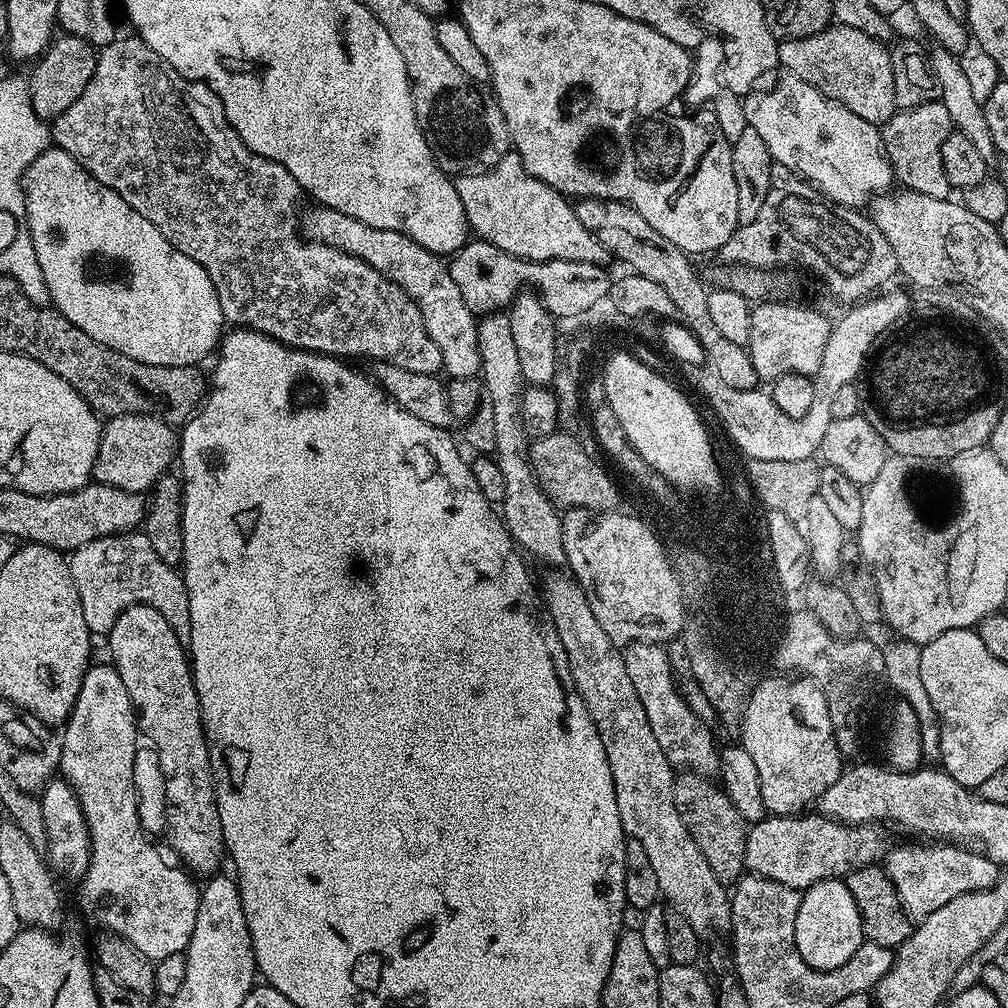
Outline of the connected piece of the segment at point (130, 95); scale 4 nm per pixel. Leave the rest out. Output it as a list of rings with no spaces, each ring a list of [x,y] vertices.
[[[116,38],[111,44],[99,49],[96,65],[94,66],[94,78],[82,90],[82,98],[74,102],[56,119],[51,121],[50,131],[55,147],[66,150],[66,154],[73,156],[80,165],[102,186],[110,186],[110,190],[122,197],[142,218],[150,218],[158,230],[173,244],[182,254],[194,258],[210,274],[210,282],[214,282],[214,290],[218,294],[218,306],[222,306],[222,314],[229,325],[237,329],[250,328],[277,340],[280,344],[287,344],[289,348],[298,348],[306,352],[319,352],[325,356],[337,358],[352,358],[348,356],[365,356],[368,362],[381,360],[390,366],[402,366],[402,370],[414,370],[414,374],[437,375],[443,369],[442,350],[434,346],[434,338],[426,334],[426,326],[422,322],[422,314],[418,306],[407,294],[402,291],[390,278],[378,274],[374,266],[362,262],[358,257],[346,254],[342,250],[334,250],[334,246],[326,246],[319,242],[305,240],[298,231],[298,217],[301,215],[300,196],[302,189],[300,183],[286,170],[286,166],[278,166],[278,162],[262,158],[256,152],[251,152],[242,142],[242,138],[230,126],[230,122],[224,116],[224,107],[218,98],[218,94],[203,80],[187,80],[178,70],[174,70],[165,62],[146,42],[138,38],[122,40]]]

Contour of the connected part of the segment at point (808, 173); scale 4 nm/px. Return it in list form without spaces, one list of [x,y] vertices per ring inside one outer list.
[[[792,76],[790,82],[792,85],[789,86],[788,92],[785,92],[785,86],[780,84],[776,89],[772,88],[766,92],[753,90],[743,97],[746,122],[749,128],[758,130],[758,135],[765,140],[766,150],[770,150],[773,161],[786,166],[795,176],[802,177],[827,200],[833,200],[835,204],[847,208],[863,209],[873,198],[887,193],[893,187],[894,177],[892,163],[884,153],[880,128],[866,122],[866,118],[858,118],[858,114],[846,110],[841,104],[826,99],[817,88],[802,82],[802,78]]]

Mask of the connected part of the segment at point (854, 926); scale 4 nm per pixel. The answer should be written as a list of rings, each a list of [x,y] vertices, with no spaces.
[[[843,879],[823,880],[803,889],[798,914],[794,918],[794,942],[798,946],[798,954],[802,954],[804,961],[819,972],[829,972],[854,958],[854,950],[858,950],[860,945],[865,943],[865,938],[858,906],[854,906],[854,894],[850,894]]]

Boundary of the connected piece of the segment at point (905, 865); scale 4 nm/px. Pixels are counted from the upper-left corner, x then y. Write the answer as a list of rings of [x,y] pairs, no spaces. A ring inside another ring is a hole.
[[[959,846],[936,847],[940,848],[922,849],[920,856],[904,856],[902,849],[893,847],[882,861],[882,867],[888,873],[890,882],[894,882],[894,890],[898,890],[904,913],[913,922],[919,922],[934,914],[934,910],[946,906],[950,898],[994,886],[1002,871],[1001,865],[995,864],[990,858],[975,855]]]

